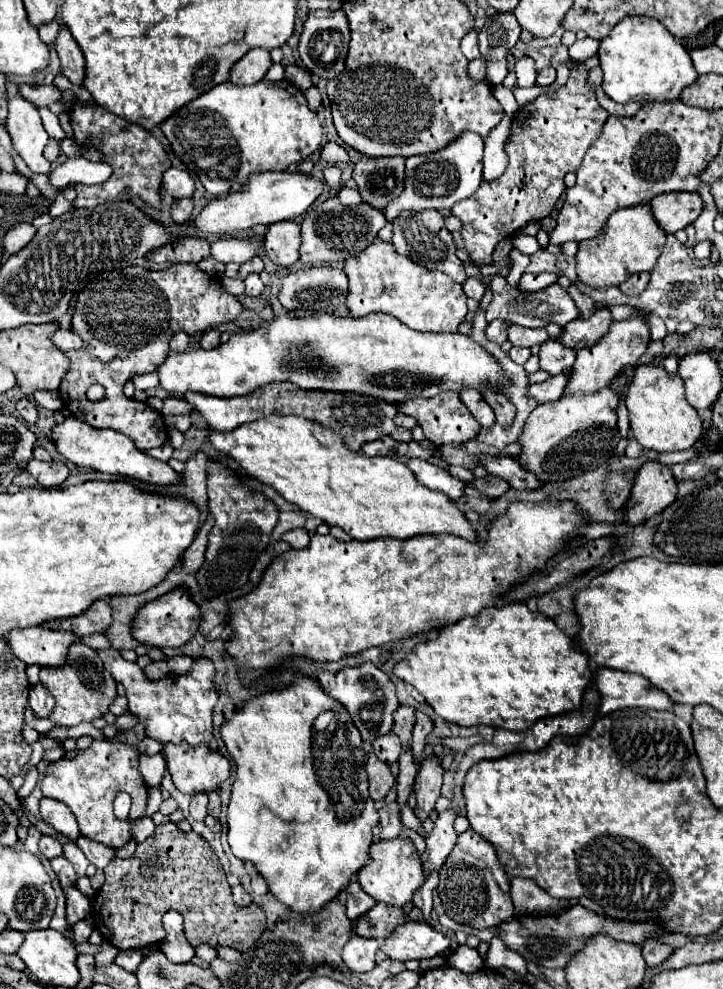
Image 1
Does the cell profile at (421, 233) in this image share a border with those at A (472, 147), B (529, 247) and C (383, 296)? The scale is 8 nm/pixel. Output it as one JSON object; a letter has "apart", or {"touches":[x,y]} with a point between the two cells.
{"A":{"touches":[417,211]},"B":"apart","C":{"touches":[424,266]}}

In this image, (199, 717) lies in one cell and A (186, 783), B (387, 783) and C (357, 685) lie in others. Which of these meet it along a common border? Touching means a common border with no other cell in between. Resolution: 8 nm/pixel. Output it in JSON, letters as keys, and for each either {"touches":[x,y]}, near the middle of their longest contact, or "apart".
{"A":{"touches":[192,744]},"B":"apart","C":"apart"}

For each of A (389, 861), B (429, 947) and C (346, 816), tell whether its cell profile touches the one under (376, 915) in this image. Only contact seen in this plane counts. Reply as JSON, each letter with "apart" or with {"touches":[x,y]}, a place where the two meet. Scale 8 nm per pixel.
{"A":{"touches":[389,905]},"B":{"touches":[394,928]},"C":"apart"}

